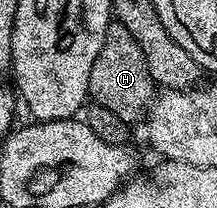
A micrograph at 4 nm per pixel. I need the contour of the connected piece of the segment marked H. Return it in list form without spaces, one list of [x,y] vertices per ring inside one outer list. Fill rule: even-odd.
[[[117,23],[107,27],[100,55],[96,55],[96,63],[92,63],[88,87],[88,97],[93,104],[108,107],[108,111],[120,115],[120,119],[127,123],[141,122],[145,118],[156,96],[156,86],[148,71],[148,63],[144,63],[144,51],[140,51],[136,39],[132,39],[128,27]]]

